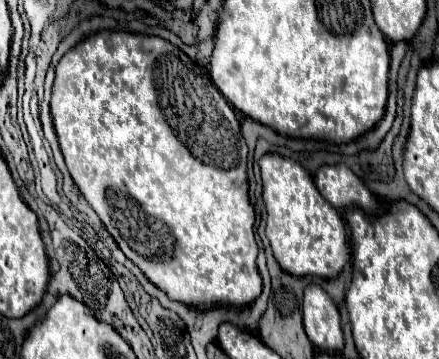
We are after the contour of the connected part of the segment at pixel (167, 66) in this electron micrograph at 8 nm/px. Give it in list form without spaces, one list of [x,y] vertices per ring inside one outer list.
[[[97,31],[85,37],[73,49],[69,49],[59,61],[51,97],[51,115],[65,163],[69,167],[75,185],[79,187],[87,203],[95,209],[107,231],[113,235],[119,249],[149,277],[153,285],[163,289],[171,299],[183,301],[185,305],[191,307],[211,307],[223,303],[243,309],[261,295],[261,277],[257,273],[257,263],[255,263],[257,243],[253,237],[255,211],[247,195],[247,145],[245,139],[241,137],[241,127],[235,109],[213,85],[207,71],[203,71],[179,47],[171,45],[165,39],[129,31]]]

